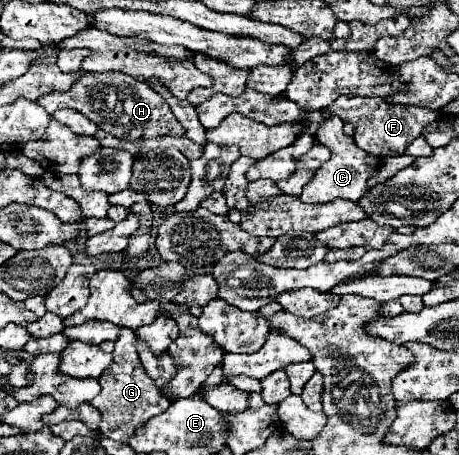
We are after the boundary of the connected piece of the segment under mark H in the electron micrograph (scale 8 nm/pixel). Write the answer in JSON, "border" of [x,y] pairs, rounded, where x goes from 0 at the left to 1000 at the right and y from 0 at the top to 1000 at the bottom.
{"border":[[[231,158],[231,163],[183,163],[144,207],[100,207],[100,215],[83,215],[83,229],[100,246],[118,246],[131,237],[157,237],[179,246],[205,273],[214,273],[227,290],[261,303],[261,308],[305,308],[314,299],[340,303],[353,295],[401,299],[405,286],[362,233],[362,220],[349,215],[318,180],[283,171],[279,163]]]}

